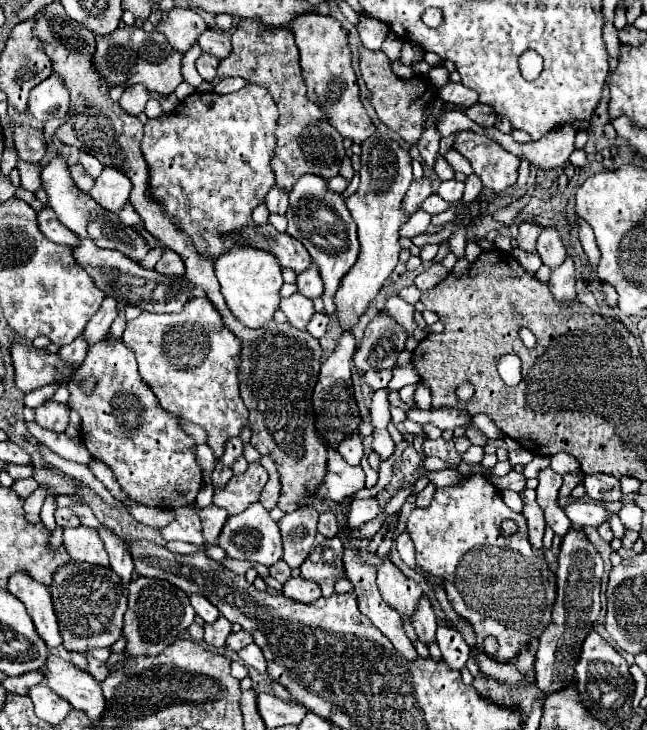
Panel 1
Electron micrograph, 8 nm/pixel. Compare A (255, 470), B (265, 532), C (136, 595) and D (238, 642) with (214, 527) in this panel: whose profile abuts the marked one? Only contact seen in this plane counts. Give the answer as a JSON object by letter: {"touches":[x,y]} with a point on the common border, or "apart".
{"A":{"touches":[221,507]},"B":{"touches":[221,529]},"C":"apart","D":"apart"}

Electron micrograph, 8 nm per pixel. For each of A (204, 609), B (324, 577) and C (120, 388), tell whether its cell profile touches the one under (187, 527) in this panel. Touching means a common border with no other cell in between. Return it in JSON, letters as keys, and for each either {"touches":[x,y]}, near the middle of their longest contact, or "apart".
{"A":"apart","B":"apart","C":{"touches":[184,505]}}

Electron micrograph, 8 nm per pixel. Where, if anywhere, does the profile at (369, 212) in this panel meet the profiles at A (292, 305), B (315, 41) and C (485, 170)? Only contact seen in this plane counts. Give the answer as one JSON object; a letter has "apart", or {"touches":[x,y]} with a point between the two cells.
{"A":"apart","B":{"touches":[367,137]},"C":"apart"}

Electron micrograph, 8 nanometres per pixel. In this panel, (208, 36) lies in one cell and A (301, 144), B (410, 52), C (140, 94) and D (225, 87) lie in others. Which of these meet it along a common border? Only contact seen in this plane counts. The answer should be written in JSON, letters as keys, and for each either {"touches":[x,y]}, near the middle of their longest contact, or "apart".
{"A":{"touches":[230,49]},"B":"apart","C":"apart","D":"apart"}

